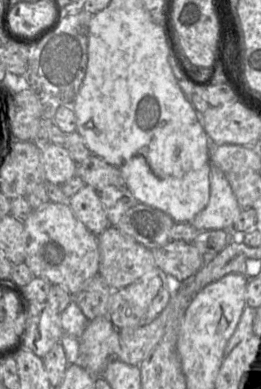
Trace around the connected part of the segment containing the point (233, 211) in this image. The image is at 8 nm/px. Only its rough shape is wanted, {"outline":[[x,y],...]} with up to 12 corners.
{"outline":[[211,164],[210,199],[190,222],[227,230],[242,209],[224,173]]}

